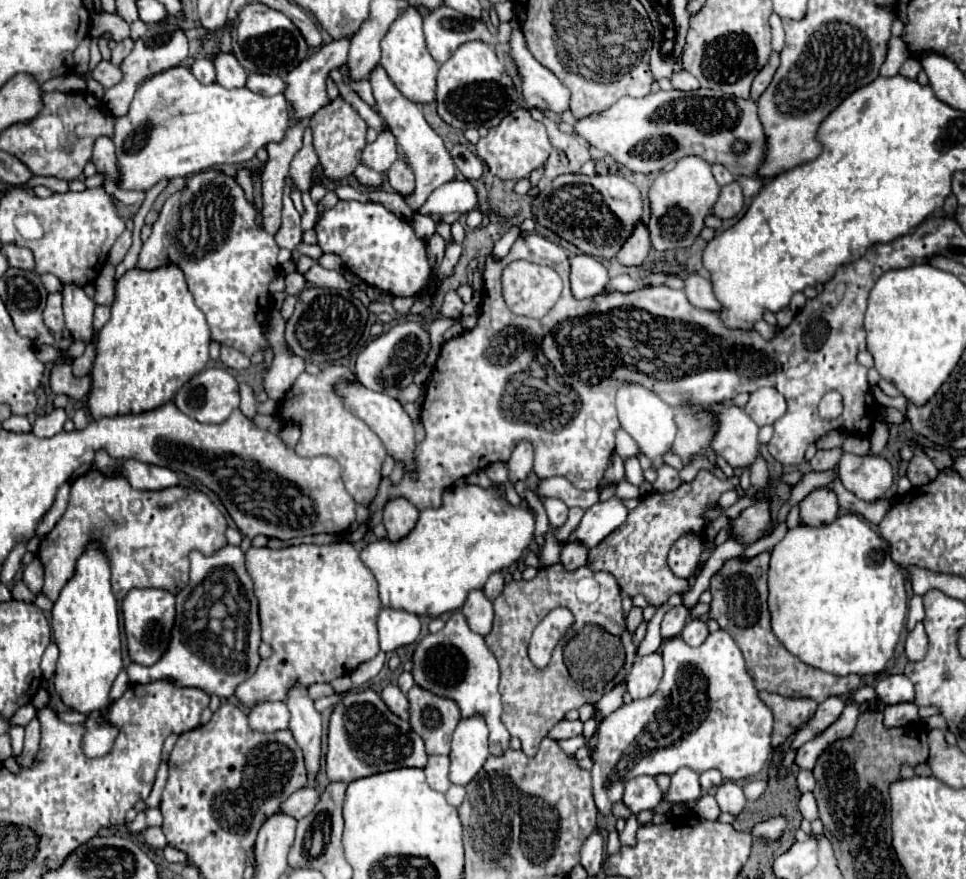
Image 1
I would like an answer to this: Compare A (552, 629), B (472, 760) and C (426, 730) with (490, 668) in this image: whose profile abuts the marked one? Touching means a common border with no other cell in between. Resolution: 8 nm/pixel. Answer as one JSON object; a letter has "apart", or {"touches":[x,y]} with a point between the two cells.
{"A":"apart","B":{"touches":[486,726]},"C":{"touches":[441,696]}}

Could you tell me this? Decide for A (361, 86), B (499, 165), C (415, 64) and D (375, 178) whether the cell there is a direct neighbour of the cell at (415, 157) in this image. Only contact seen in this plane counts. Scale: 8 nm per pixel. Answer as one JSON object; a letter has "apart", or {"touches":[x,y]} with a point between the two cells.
{"A":{"touches":[373,95]},"B":"apart","C":{"touches":[398,88]},"D":"apart"}

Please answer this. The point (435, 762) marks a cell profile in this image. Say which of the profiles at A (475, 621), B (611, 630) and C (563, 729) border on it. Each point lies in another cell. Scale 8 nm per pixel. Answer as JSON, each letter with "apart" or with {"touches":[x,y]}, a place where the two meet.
{"A":"apart","B":"apart","C":"apart"}

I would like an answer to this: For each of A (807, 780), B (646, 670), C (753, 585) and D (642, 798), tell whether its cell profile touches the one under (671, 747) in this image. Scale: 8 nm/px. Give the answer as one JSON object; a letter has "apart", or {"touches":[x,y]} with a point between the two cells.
{"A":"apart","B":{"touches":[660,679]},"C":{"touches":[742,656]},"D":{"touches":[633,778]}}

